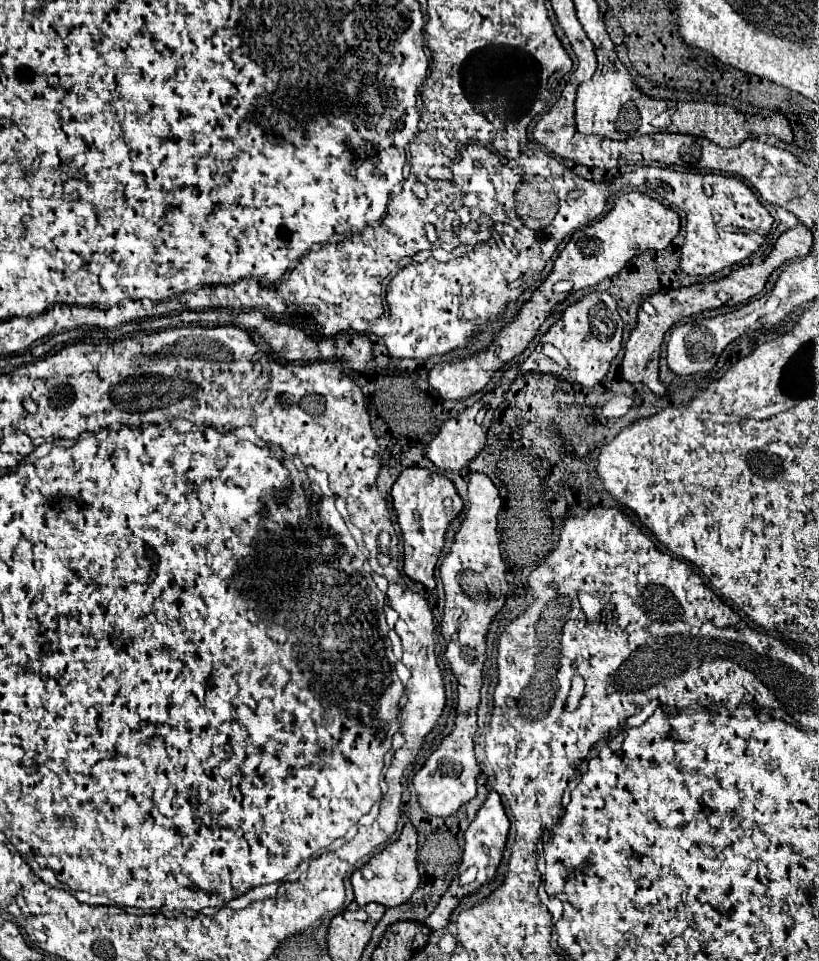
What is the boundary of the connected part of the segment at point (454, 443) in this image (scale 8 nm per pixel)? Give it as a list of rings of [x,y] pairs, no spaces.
[[[464,409],[458,417],[446,421],[440,433],[428,445],[428,459],[440,471],[454,471],[468,467],[474,457],[482,451],[486,441],[488,421],[476,425],[472,419],[472,411]]]

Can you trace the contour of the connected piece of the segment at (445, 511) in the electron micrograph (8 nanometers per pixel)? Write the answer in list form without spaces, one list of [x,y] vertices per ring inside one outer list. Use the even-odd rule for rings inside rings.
[[[422,467],[402,471],[392,487],[392,499],[404,541],[404,573],[428,589],[434,589],[434,567],[444,547],[446,531],[452,519],[464,509],[464,501],[456,493],[450,479]]]

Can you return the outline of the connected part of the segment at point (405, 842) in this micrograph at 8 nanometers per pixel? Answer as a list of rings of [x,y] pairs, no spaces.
[[[412,823],[404,825],[404,831],[398,841],[388,845],[384,851],[374,855],[362,869],[354,871],[352,875],[352,887],[356,893],[356,903],[366,905],[366,903],[380,903],[384,907],[398,907],[406,903],[412,893],[420,885],[420,873],[416,867],[416,829]]]

